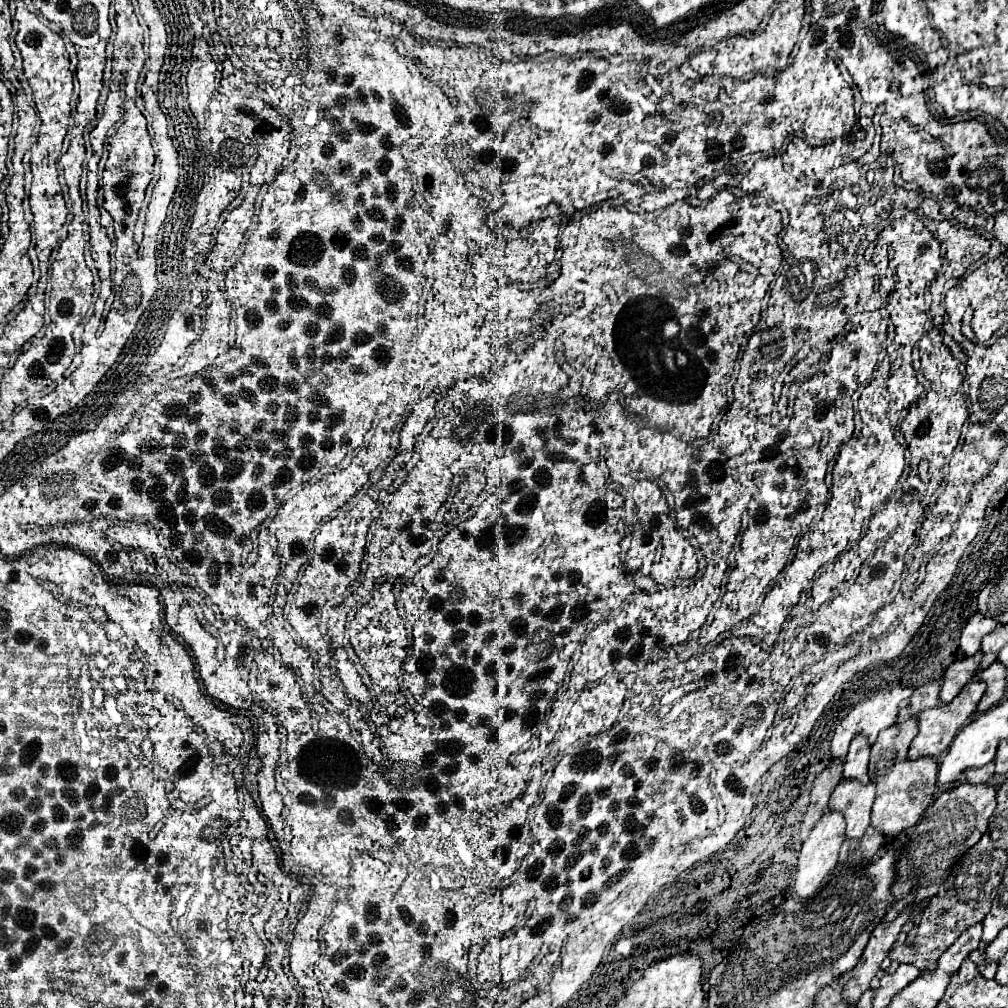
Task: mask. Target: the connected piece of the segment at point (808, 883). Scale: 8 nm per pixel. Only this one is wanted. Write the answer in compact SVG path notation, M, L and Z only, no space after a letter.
M836 810L824 812L824 816L816 822L816 826L810 832L810 836L804 840L802 850L800 850L800 858L798 858L798 872L796 872L796 884L794 884L794 894L798 898L812 898L812 896L816 896L816 892L820 890L820 884L824 882L824 878L828 874L832 874L832 870L838 864L840 846L842 846L842 842L846 838L844 830L846 830L844 816L838 814Z

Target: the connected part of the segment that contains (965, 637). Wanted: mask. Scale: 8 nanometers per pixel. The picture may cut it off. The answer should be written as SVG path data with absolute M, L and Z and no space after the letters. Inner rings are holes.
M976 612L976 614L968 620L968 624L964 626L964 630L962 630L960 646L962 646L964 654L966 654L966 656L974 656L974 654L980 650L982 638L984 638L988 632L992 632L996 626L998 626L996 620L986 618L986 616L982 616L980 612Z

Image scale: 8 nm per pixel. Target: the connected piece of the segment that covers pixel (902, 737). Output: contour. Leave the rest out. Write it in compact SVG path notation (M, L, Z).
M910 718L902 724L894 724L882 730L872 744L870 754L870 780L876 784L876 800L872 806L872 826L884 836L898 836L902 830L914 826L926 808L932 804L936 794L938 764L934 758L908 760L908 748L918 734L918 720Z

